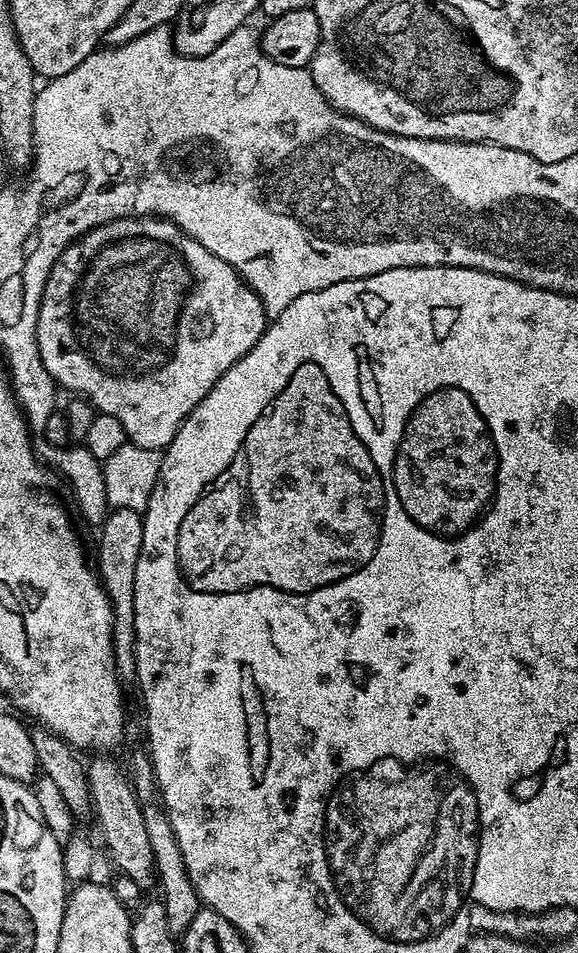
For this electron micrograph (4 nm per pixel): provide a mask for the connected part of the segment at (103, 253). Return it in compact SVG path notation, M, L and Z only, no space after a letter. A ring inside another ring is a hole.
M127 216L121 220L111 220L97 228L89 230L85 236L73 242L54 262L50 274L46 278L46 286L42 290L36 337L38 338L38 354L42 354L42 366L51 374L61 389L68 394L79 394L92 404L99 414L110 414L110 418L118 418L126 430L128 440L138 446L147 448L168 447L168 443L178 434L184 419L206 398L206 394L216 385L218 378L230 370L248 351L260 341L266 327L264 305L260 297L240 279L240 275L222 258L210 254L206 246L202 246L194 238L184 235L183 230L158 216Z

